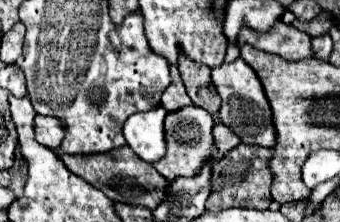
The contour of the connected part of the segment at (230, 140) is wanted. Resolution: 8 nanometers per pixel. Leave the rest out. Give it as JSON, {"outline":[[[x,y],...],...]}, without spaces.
{"outline":[[[216,124],[214,126],[214,138],[216,138],[216,144],[218,144],[218,156],[214,158],[214,160],[220,160],[228,150],[232,150],[234,146],[238,146],[240,144],[240,138],[234,134],[234,132],[230,132],[224,124]]]}

